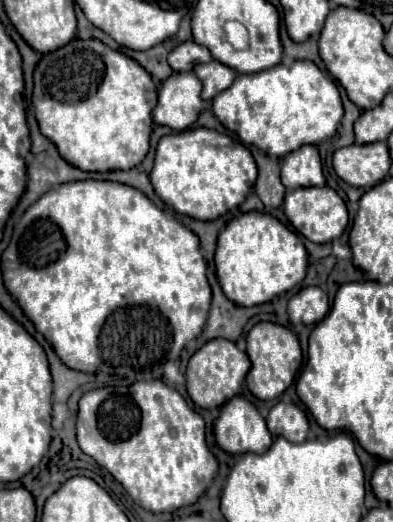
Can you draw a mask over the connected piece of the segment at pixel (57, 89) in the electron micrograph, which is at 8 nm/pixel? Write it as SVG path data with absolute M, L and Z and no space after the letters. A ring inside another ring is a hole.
M71 40L63 48L41 56L33 74L33 112L39 122L39 130L59 150L59 154L73 166L89 172L107 170L131 170L137 166L147 150L153 124L153 108L157 100L157 88L149 72L125 56L119 50L105 46L101 40Z

